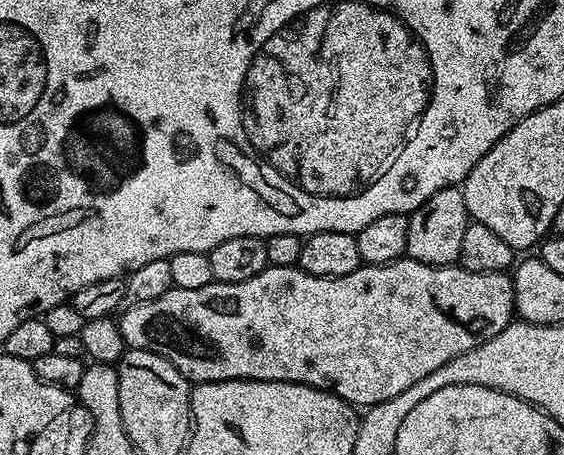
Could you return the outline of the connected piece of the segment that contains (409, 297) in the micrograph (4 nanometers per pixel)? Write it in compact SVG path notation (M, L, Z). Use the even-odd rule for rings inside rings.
M405 255L398 261L391 261L388 265L361 264L359 269L350 271L350 275L338 275L337 277L310 275L306 270L294 265L290 267L269 265L267 269L254 275L254 279L246 279L242 283L213 281L211 285L197 287L194 291L173 287L170 291L166 291L166 295L161 295L151 303L127 306L119 314L118 322L122 339L128 349L141 349L162 355L183 377L188 378L189 382L289 381L338 395L353 407L369 407L382 403L384 400L393 399L394 396L417 383L418 379L425 378L448 360L454 359L456 355L462 355L463 352L470 351L470 347L478 347L482 343L486 343L486 339L494 339L494 335L498 335L498 331L502 331L507 325L512 324L515 313L514 287L511 276L507 272L475 273L465 269L459 263L427 265L413 261L411 257Z

